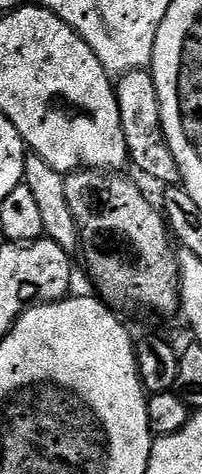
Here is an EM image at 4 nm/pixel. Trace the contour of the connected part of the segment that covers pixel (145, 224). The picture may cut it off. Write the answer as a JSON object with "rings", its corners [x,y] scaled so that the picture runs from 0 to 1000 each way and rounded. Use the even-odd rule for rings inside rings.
{"rings":[[[396,354],[371,365],[337,367],[322,384],[332,386],[332,430],[351,437],[351,454],[371,454],[381,485],[401,498],[391,519],[396,532],[421,532],[421,559],[441,565],[441,584],[460,591],[460,601],[485,610],[495,633],[515,635],[545,652],[599,656],[614,643],[644,643],[649,650],[743,652],[757,660],[856,660],[896,652],[896,565],[876,553],[881,527],[866,523],[861,502],[847,498],[837,477],[807,456],[802,443],[777,441],[748,426],[718,418],[718,407],[658,382],[619,376],[624,367],[599,361],[525,361],[515,357]]]}

